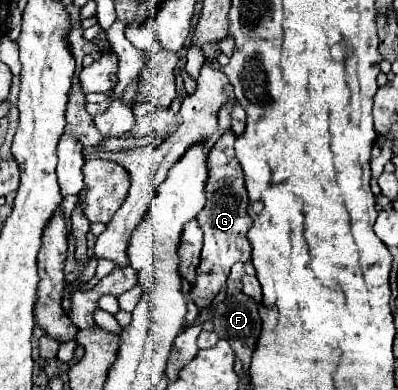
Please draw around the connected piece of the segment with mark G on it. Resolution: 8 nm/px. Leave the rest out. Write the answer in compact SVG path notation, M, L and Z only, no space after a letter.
M223 134L209 152L209 182L207 182L207 206L197 214L199 224L205 232L205 242L201 250L201 262L197 266L197 280L191 286L191 300L199 308L211 306L213 298L225 288L225 280L231 272L231 266L235 262L249 262L251 260L251 242L247 238L249 228L253 226L251 216L247 214L247 190L243 180L243 170L237 162L235 150L233 150L235 138L231 134Z

